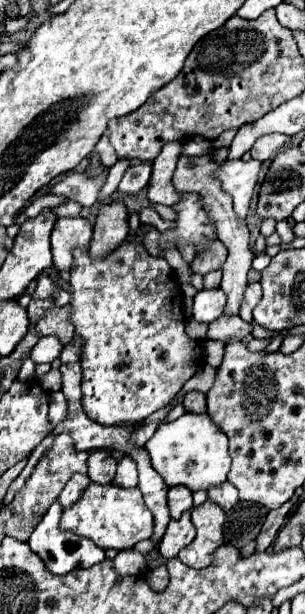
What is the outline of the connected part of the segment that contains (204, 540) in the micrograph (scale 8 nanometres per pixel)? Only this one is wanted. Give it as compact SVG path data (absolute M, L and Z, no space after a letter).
M207 500L191 512L191 518L197 528L197 536L179 552L179 560L191 568L205 568L213 560L213 552L223 544L225 512Z

